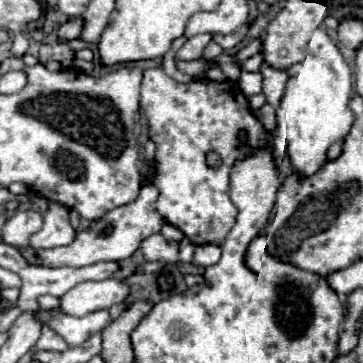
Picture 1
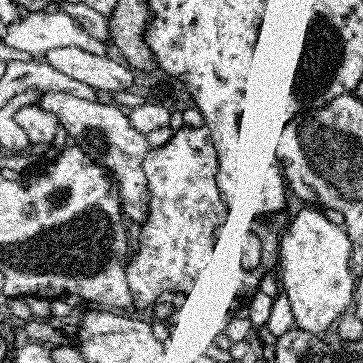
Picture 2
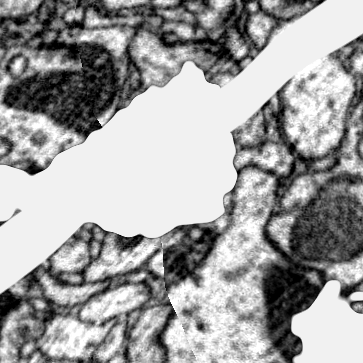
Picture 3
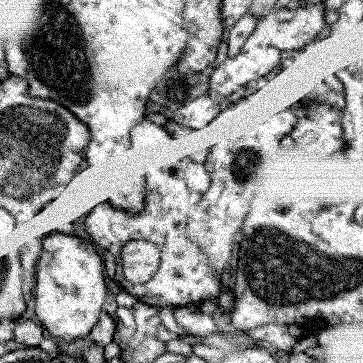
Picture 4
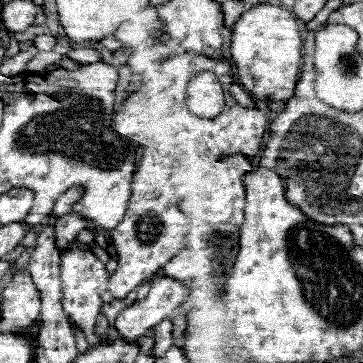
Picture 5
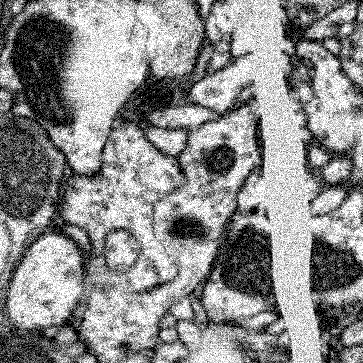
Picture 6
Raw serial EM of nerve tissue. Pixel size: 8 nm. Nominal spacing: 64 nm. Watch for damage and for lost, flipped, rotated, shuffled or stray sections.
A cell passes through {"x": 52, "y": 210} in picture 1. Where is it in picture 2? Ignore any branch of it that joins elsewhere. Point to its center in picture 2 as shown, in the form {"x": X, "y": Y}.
{"x": 39, "y": 126}

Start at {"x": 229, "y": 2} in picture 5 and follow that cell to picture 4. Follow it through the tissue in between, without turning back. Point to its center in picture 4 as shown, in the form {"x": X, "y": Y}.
{"x": 103, "y": 332}

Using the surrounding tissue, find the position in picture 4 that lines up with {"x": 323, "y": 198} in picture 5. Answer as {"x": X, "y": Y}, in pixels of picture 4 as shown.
{"x": 46, "y": 126}

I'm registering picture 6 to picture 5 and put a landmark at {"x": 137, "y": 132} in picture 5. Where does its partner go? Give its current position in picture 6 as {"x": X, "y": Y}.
{"x": 193, "y": 239}

